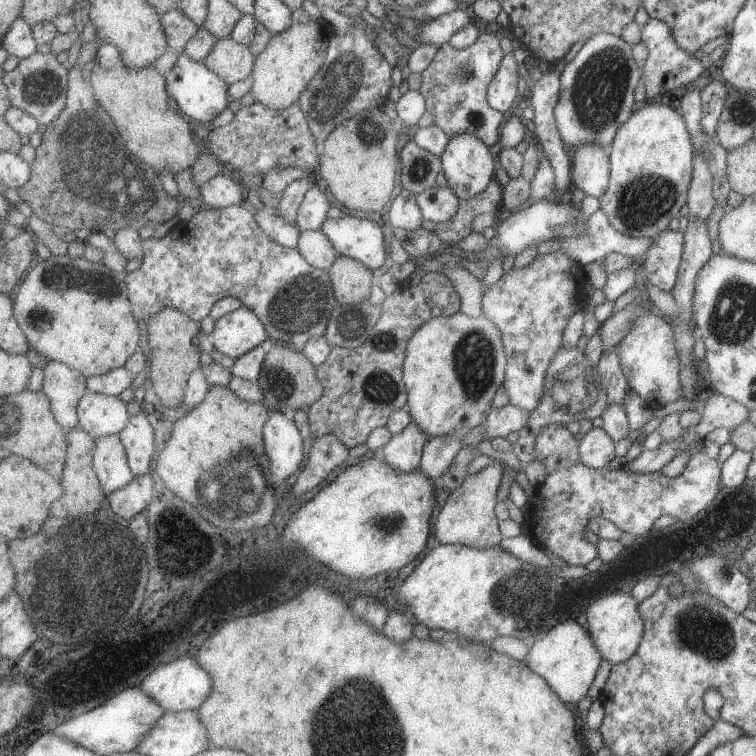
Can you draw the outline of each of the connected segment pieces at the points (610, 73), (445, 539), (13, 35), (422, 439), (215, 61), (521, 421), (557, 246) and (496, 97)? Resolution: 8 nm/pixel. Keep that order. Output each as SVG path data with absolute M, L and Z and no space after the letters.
M600 33L592 36L561 73L561 90L554 108L555 120L564 144L578 148L582 144L598 144L609 153L618 128L636 110L634 91L642 68L634 61L632 45L621 36Z
M495 461L489 467L471 475L463 486L451 493L443 511L439 514L435 529L437 539L443 544L470 546L474 548L496 548L504 542L501 521L496 514L498 494L504 480L506 464Z
M24 16L16 20L7 38L3 41L3 47L9 52L9 55L15 55L21 60L37 54L38 46L33 27L28 24Z
M414 422L402 433L396 434L390 444L378 450L375 456L388 462L394 470L410 474L421 470L429 438L426 432Z
M229 37L220 39L216 50L205 61L228 85L237 84L253 76L257 57L250 47Z
M511 403L503 408L494 408L488 421L484 424L484 438L493 440L497 437L510 436L514 431L520 431L528 424L530 413Z
M598 209L597 212L590 215L590 218L586 220L586 232L580 234L580 236L570 236L566 239L546 240L541 244L538 244L538 255L546 255L552 252L566 252L570 258L576 260L580 265L587 266L592 262L602 262L611 253L620 253L620 255L629 256L634 259L640 256L646 256L648 248L652 246L654 242L652 237L632 238L618 232L612 227L612 224L608 221L606 214Z
M510 53L504 58L502 69L498 72L496 80L492 82L489 91L489 102L494 109L505 113L512 110L514 102L520 101L518 98L518 80L520 78L518 62Z

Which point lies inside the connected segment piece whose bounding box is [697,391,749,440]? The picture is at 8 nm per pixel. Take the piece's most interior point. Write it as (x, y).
(719, 411)

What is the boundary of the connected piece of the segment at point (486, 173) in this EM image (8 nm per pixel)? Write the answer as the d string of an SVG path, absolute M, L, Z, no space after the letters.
M474 134L456 136L450 142L448 152L442 158L449 186L461 200L468 201L483 194L497 179L496 164L498 162L496 162L490 146Z

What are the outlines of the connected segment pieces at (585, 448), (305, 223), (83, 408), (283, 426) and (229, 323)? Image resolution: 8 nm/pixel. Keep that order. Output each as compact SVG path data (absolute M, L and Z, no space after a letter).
M592 428L578 444L582 464L592 469L607 468L616 457L615 443L603 428Z
M316 184L308 195L306 196L304 204L300 208L298 216L298 224L301 230L321 230L329 220L330 210L332 210L332 202L328 198L328 194L324 190L320 190L319 185Z
M89 391L80 402L79 418L81 428L98 440L121 435L133 417L122 398Z
M276 412L265 428L268 456L271 459L271 477L278 482L287 480L302 470L304 434L291 414Z
M241 307L219 319L210 339L218 351L236 361L258 346L271 345L264 322L249 307Z

